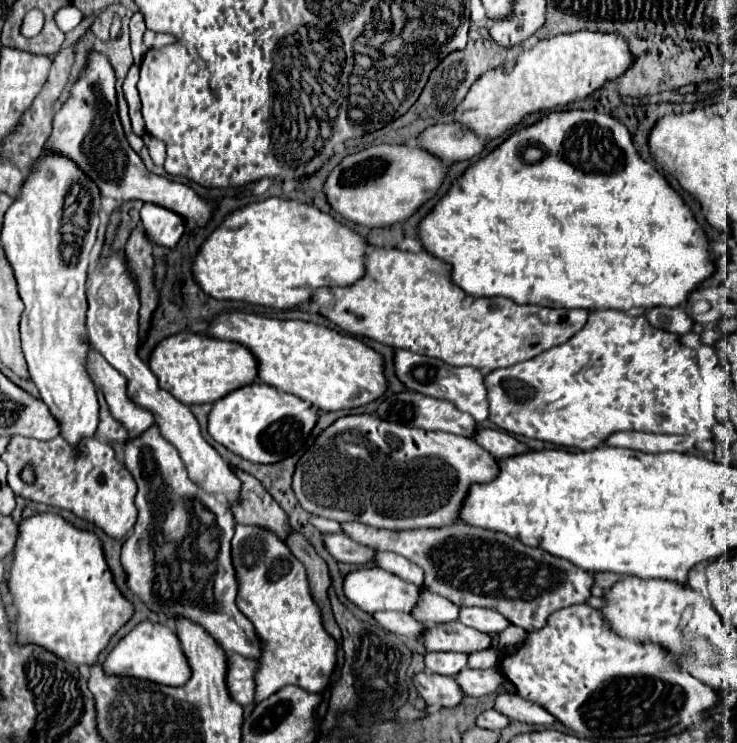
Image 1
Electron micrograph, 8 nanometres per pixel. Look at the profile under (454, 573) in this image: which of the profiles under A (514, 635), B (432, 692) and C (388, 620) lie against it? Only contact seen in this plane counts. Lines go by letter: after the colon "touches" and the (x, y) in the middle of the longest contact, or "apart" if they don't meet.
A: touches (519, 626)
B: apart
C: apart

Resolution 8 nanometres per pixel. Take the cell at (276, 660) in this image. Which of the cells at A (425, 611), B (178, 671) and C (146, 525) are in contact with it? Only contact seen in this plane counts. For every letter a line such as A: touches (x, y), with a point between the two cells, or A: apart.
A: apart
B: apart
C: touches (236, 595)

